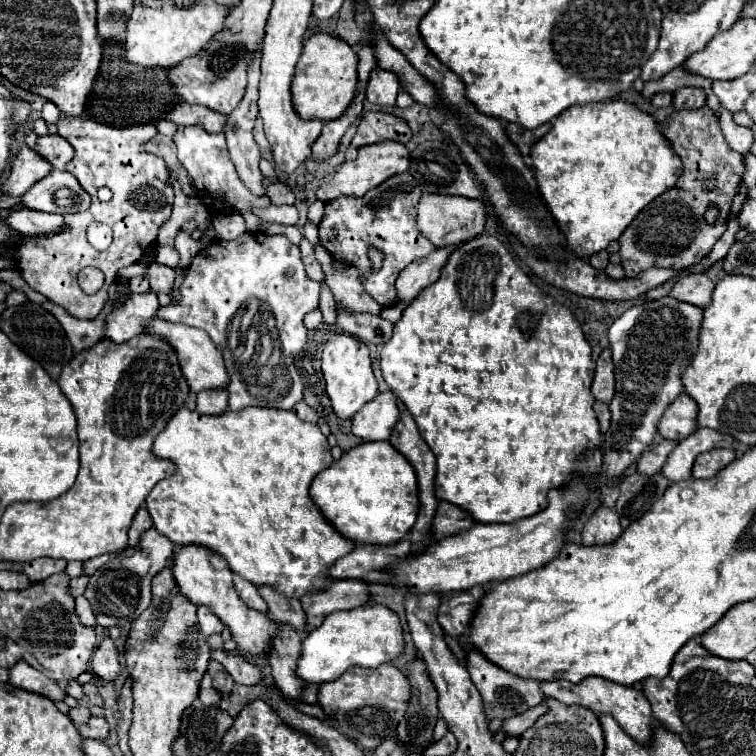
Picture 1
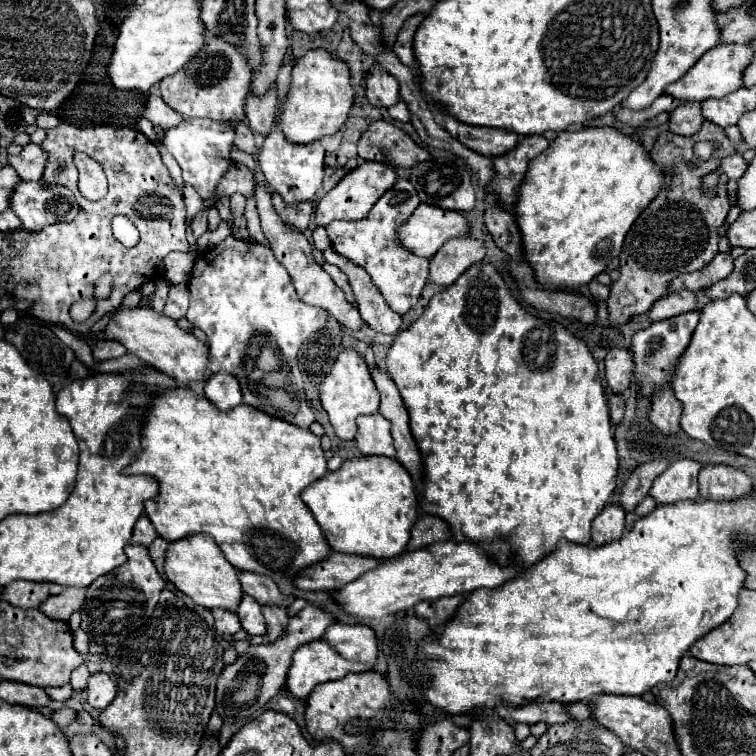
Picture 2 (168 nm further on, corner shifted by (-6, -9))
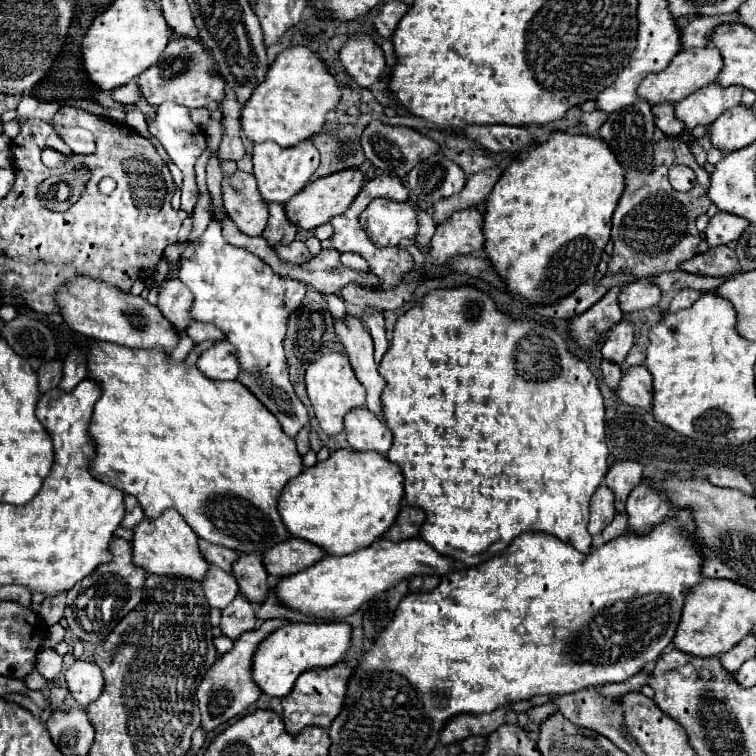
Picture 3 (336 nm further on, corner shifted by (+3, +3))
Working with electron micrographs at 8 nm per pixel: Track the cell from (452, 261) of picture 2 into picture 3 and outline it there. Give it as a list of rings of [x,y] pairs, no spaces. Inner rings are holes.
[[[465,208],[441,222],[431,238],[431,258],[445,264],[459,254],[477,254],[483,248],[481,212]]]

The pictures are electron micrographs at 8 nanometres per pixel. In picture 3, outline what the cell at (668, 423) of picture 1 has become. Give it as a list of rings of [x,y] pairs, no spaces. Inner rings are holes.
[[[645,366],[627,368],[619,380],[619,386],[615,388],[615,394],[629,406],[649,410],[653,396],[653,378]]]

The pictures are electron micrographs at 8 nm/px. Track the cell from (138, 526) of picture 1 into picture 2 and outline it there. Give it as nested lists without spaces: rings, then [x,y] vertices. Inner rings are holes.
[[[142,514],[134,526],[134,534],[130,538],[130,544],[144,544],[144,546],[150,546],[154,540],[158,538],[156,530],[152,528],[152,522],[148,520],[146,514]]]

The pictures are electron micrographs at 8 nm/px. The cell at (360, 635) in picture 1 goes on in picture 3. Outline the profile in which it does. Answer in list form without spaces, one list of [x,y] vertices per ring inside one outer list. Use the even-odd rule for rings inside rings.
[[[329,622],[329,624],[285,624],[277,628],[259,644],[259,650],[253,656],[251,678],[257,688],[275,698],[283,698],[291,692],[297,676],[311,668],[329,668],[337,664],[351,644],[351,626],[347,622]]]

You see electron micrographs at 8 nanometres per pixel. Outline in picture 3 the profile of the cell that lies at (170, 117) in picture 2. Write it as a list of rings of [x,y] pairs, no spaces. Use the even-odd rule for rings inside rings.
[[[131,80],[131,82],[125,84],[123,88],[111,90],[111,98],[113,98],[115,102],[121,102],[121,104],[129,106],[129,104],[133,104],[137,98],[141,98],[141,92],[139,92],[139,88],[137,88],[137,82]]]

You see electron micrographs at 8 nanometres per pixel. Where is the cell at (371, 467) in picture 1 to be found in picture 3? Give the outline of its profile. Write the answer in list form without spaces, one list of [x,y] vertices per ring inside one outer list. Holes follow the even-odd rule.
[[[337,450],[325,462],[317,462],[315,466],[305,468],[299,476],[295,476],[283,488],[277,500],[277,508],[291,536],[307,540],[319,546],[327,554],[343,556],[379,540],[393,526],[401,500],[403,500],[403,474],[393,462],[389,462],[385,456],[377,452]]]

